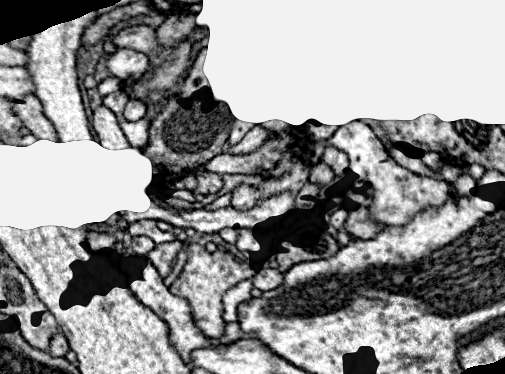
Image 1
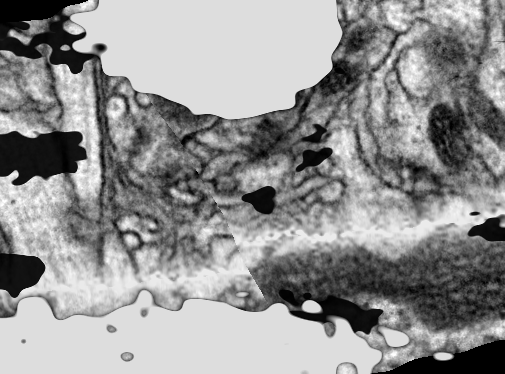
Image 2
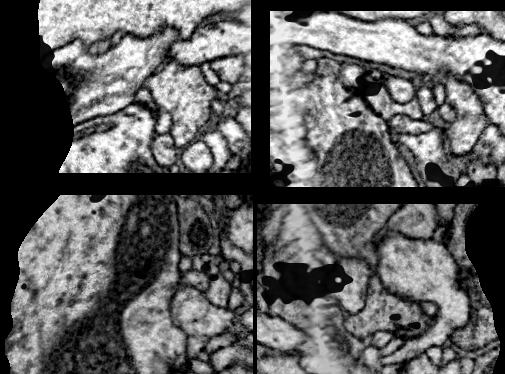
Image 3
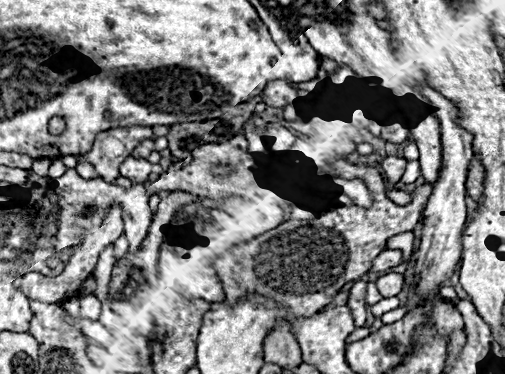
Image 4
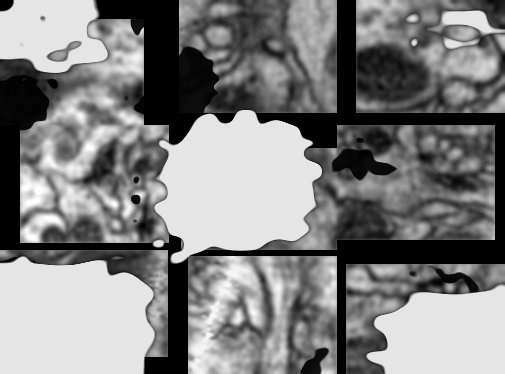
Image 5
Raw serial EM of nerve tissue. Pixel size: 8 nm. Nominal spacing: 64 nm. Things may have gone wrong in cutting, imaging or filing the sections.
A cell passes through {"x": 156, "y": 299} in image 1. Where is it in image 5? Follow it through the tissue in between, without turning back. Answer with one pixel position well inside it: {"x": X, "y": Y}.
{"x": 258, "y": 306}

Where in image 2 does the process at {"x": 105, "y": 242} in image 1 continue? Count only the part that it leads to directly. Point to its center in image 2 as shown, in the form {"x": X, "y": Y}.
{"x": 78, "y": 226}

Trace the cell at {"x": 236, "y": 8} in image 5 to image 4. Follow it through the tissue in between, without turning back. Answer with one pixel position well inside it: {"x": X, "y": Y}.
{"x": 388, "y": 258}

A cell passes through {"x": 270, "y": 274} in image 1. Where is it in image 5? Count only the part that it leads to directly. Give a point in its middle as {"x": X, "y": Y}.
{"x": 455, "y": 93}

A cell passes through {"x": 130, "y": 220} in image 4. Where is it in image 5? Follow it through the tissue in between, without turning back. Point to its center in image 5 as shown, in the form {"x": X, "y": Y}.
{"x": 153, "y": 129}

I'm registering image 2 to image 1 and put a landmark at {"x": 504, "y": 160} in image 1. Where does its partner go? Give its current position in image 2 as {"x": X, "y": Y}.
{"x": 476, "y": 189}

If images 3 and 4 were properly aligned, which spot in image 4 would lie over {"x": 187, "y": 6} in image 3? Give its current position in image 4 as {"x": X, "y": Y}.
{"x": 444, "y": 80}

